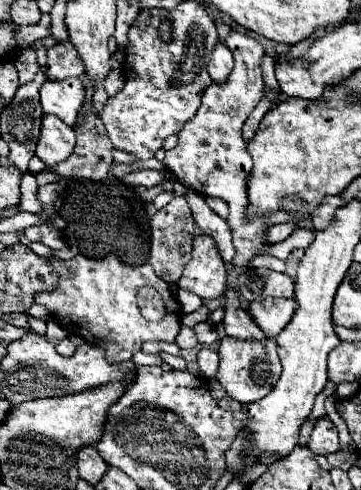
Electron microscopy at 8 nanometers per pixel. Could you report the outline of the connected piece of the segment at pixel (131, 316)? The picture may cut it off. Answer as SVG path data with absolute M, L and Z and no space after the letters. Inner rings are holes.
M76 256L72 260L52 258L52 266L60 272L60 288L56 288L56 292L40 292L40 296L36 296L36 304L46 306L50 316L66 332L80 336L88 344L100 346L112 364L132 360L132 356L148 340L174 342L178 336L180 304L170 292L170 286L164 280L158 280L150 264L128 266L122 260L114 262L112 256L106 256L102 260ZM140 286L154 286L160 292L166 304L166 318L160 322L148 322L142 318L136 304L136 292Z

